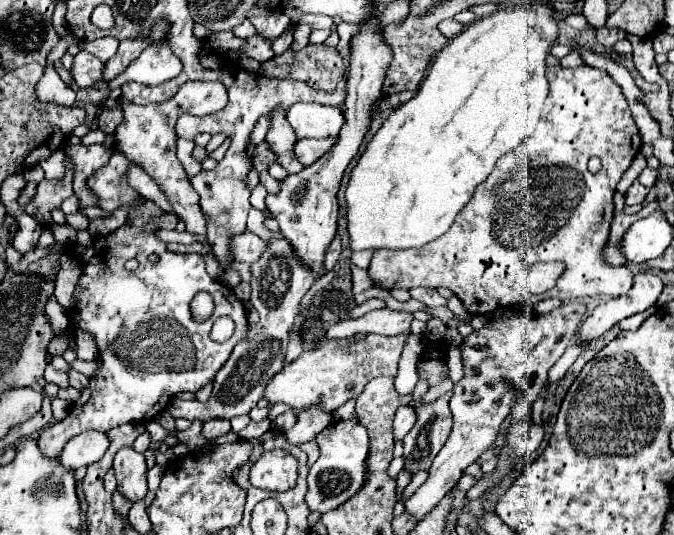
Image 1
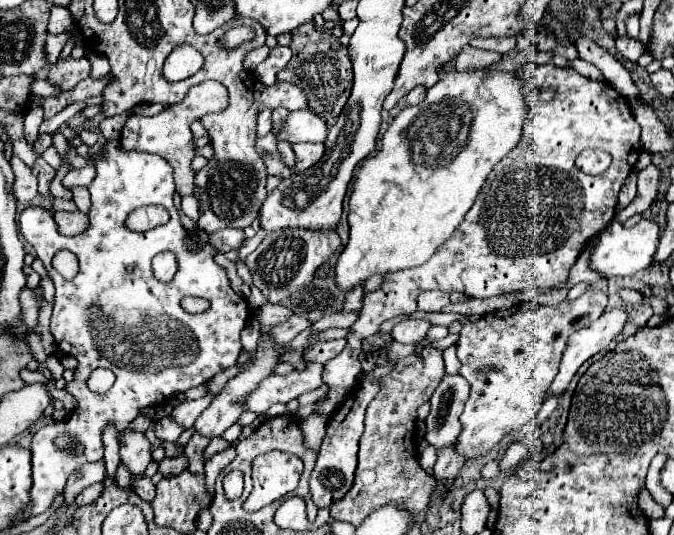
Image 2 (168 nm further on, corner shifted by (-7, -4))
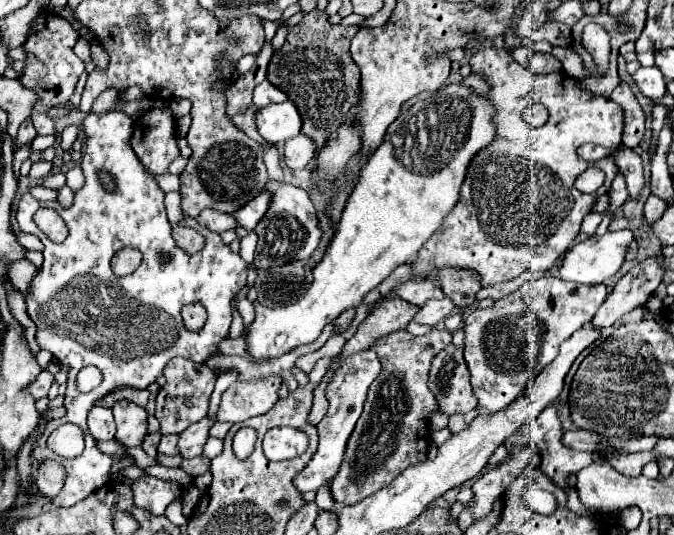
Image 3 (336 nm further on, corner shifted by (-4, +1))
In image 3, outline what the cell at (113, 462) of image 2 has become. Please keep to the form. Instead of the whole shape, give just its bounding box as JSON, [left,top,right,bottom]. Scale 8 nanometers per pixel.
[89,407,115,441]

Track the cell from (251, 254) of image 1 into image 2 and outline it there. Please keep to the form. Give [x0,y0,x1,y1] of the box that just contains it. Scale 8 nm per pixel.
[208,228,244,252]

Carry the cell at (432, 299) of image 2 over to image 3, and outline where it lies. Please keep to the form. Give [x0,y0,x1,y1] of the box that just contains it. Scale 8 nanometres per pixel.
[395,279,445,307]

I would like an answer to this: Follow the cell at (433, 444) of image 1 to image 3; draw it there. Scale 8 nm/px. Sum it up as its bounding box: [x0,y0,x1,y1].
[429,343,477,415]

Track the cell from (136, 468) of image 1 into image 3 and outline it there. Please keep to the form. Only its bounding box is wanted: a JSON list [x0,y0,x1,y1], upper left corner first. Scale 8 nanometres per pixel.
[113,401,147,447]

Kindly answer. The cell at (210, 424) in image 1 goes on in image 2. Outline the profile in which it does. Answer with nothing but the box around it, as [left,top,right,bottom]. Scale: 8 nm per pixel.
[184,434,210,474]

